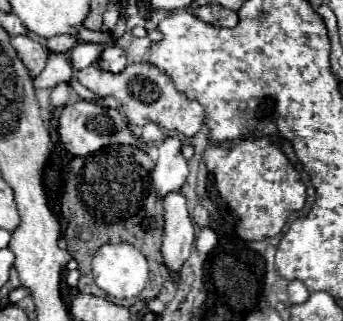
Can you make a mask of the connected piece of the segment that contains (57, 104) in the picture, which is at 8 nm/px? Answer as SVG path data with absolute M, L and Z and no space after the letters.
M58 85L54 87L50 95L50 107L52 109L62 109L68 105L68 85Z

